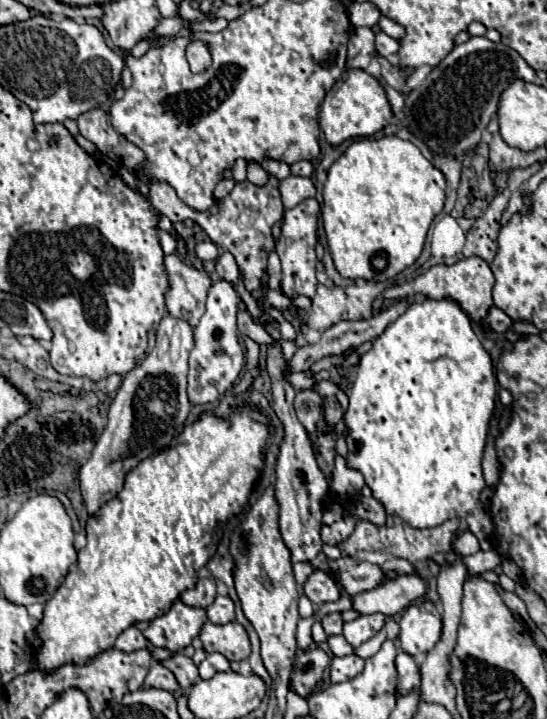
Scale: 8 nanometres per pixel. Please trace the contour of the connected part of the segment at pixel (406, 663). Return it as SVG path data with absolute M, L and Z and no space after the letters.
M402 650L396 656L396 670L398 670L398 694L408 694L408 690L420 684L420 668L416 660Z

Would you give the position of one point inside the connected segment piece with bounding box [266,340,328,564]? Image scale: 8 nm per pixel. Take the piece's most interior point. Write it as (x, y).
(300, 487)

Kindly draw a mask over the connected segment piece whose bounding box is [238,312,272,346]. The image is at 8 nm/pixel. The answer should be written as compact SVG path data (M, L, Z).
M238 312L238 330L262 346L268 346L268 342L272 342L270 334L260 324L256 324L248 312Z

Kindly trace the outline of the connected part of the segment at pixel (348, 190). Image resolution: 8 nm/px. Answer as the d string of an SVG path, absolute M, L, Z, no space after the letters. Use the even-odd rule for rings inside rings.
M398 136L354 140L328 168L322 192L322 224L326 228L332 260L340 276L350 280L364 278L384 282L412 266L424 248L426 232L434 216L438 216L444 208L444 188L444 174L428 158L424 158L424 154L410 140L402 140Z

